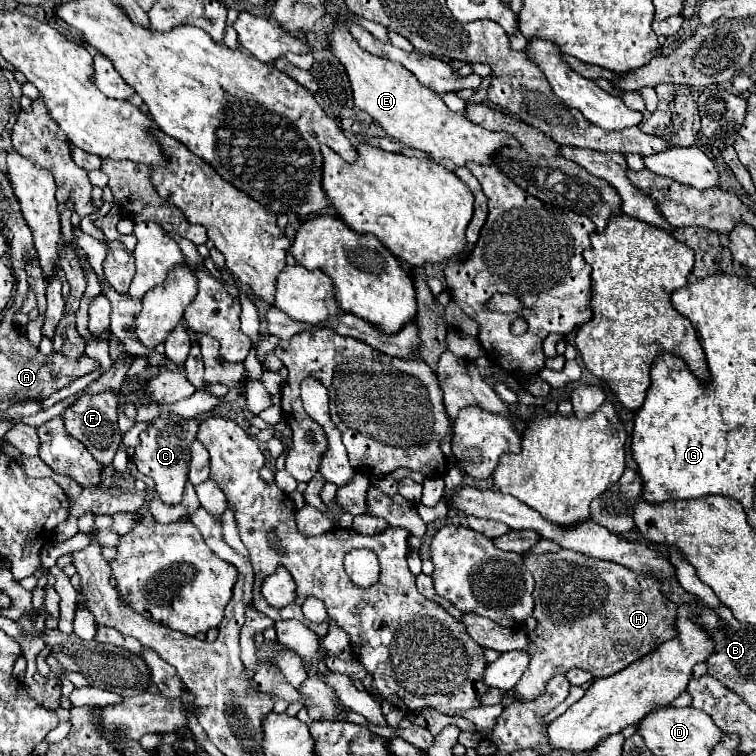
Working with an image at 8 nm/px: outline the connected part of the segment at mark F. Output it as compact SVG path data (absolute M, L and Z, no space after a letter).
M105 390L105 392L99 392L99 394L83 392L75 400L75 404L71 404L69 408L65 408L61 412L61 418L65 422L67 432L73 438L77 438L79 442L83 442L85 448L103 466L107 466L107 464L113 462L113 456L119 450L119 446L121 446L121 432L119 432L119 426L117 426L117 396L119 394L113 392L113 390Z

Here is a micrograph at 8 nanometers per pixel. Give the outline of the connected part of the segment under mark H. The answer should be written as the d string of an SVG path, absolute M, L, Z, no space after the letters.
M565 548L555 554L523 554L521 558L535 580L533 616L537 618L537 628L529 634L531 644L525 648L531 664L515 686L515 694L523 702L541 696L547 680L565 674L569 668L583 668L591 672L593 678L611 676L675 636L677 606L663 594L663 584L653 574L637 574L617 562L597 560Z

